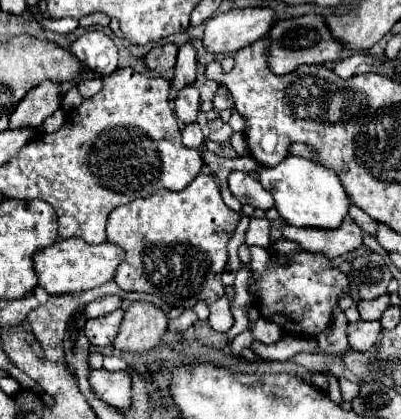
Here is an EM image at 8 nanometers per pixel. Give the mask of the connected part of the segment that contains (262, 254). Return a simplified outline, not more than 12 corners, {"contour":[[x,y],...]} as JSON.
{"contour":[[251,247],[251,271],[261,275],[267,269],[269,251]]}

